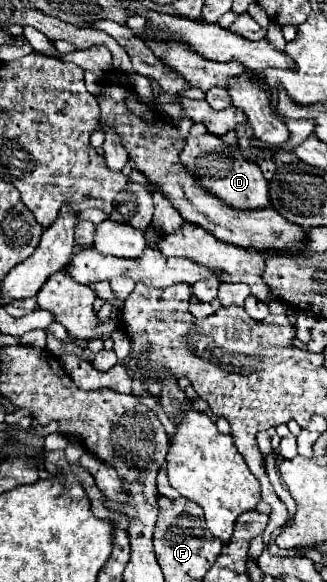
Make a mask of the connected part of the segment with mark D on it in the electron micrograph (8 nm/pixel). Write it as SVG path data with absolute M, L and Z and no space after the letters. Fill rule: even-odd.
M204 134L198 138L188 136L186 146L180 152L180 160L204 188L208 188L212 194L216 194L232 208L256 210L266 208L270 204L268 182L262 176L262 170L258 168L256 162L250 162L250 158L246 158L246 154L238 150L238 146L228 146L212 134Z

